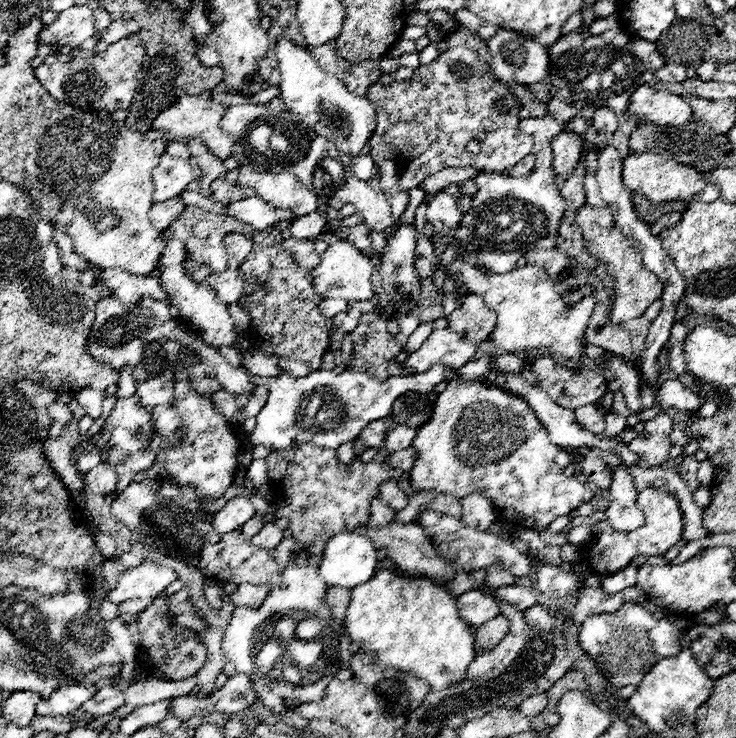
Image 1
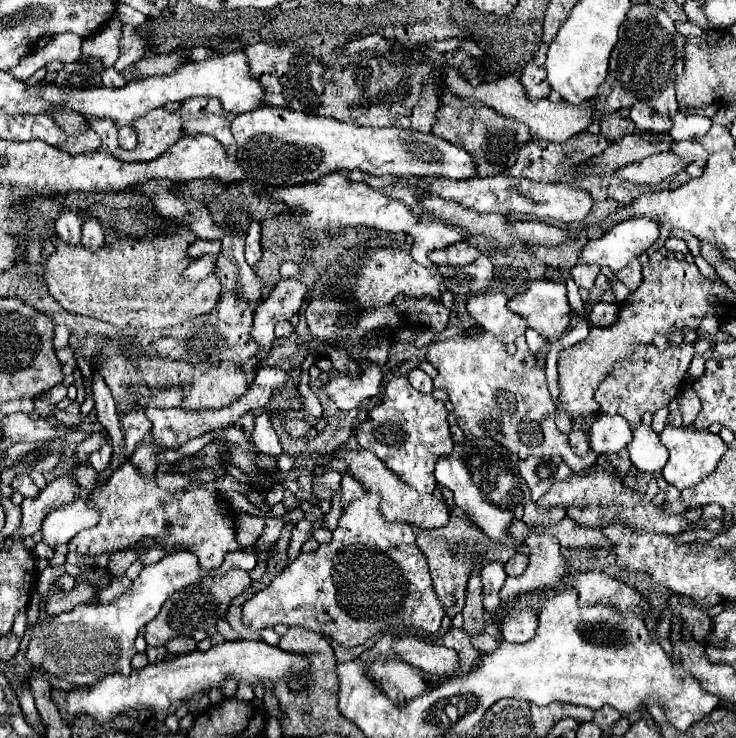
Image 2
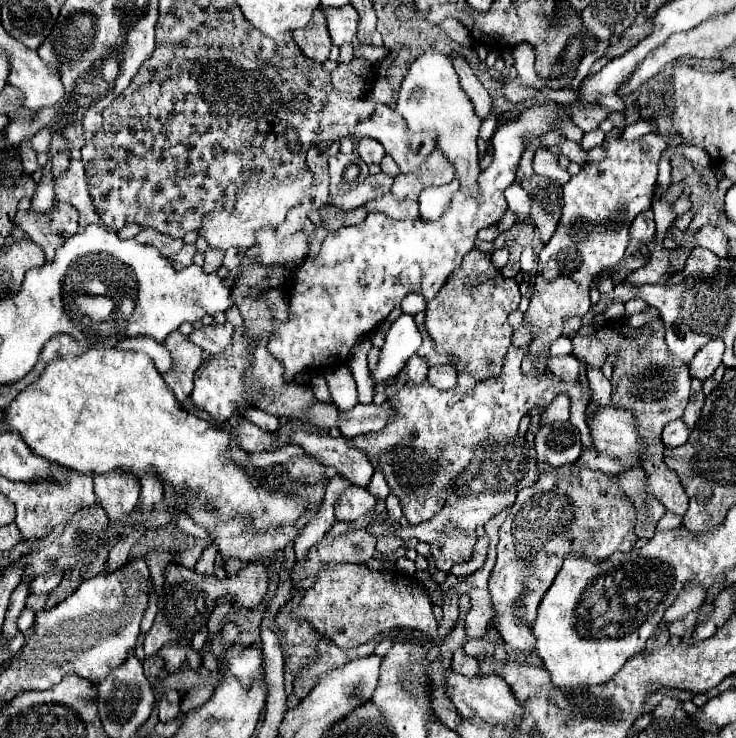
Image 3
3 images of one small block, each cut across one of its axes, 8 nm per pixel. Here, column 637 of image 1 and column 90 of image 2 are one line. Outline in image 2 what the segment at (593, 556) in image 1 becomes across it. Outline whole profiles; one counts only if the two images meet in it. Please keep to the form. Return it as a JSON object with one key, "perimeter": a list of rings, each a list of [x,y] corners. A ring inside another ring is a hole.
{"perimeter":[[[124,462],[116,474],[94,492],[90,506],[100,510],[100,522],[82,534],[76,534],[76,538],[70,540],[70,552],[86,556],[112,554],[136,548],[140,540],[152,538],[152,544],[144,548],[144,564],[154,564],[166,554],[186,550],[198,556],[202,570],[214,570],[222,566],[228,552],[244,550],[234,538],[236,510],[218,500],[216,492],[206,490],[204,486],[194,486],[192,492],[160,490],[156,480],[146,478],[132,462]]]}

